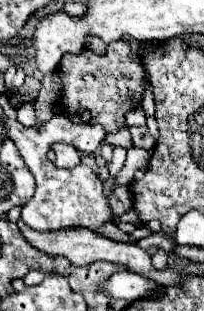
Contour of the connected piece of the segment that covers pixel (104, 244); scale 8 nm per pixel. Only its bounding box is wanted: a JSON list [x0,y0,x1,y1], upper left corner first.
[18,219,184,285]

